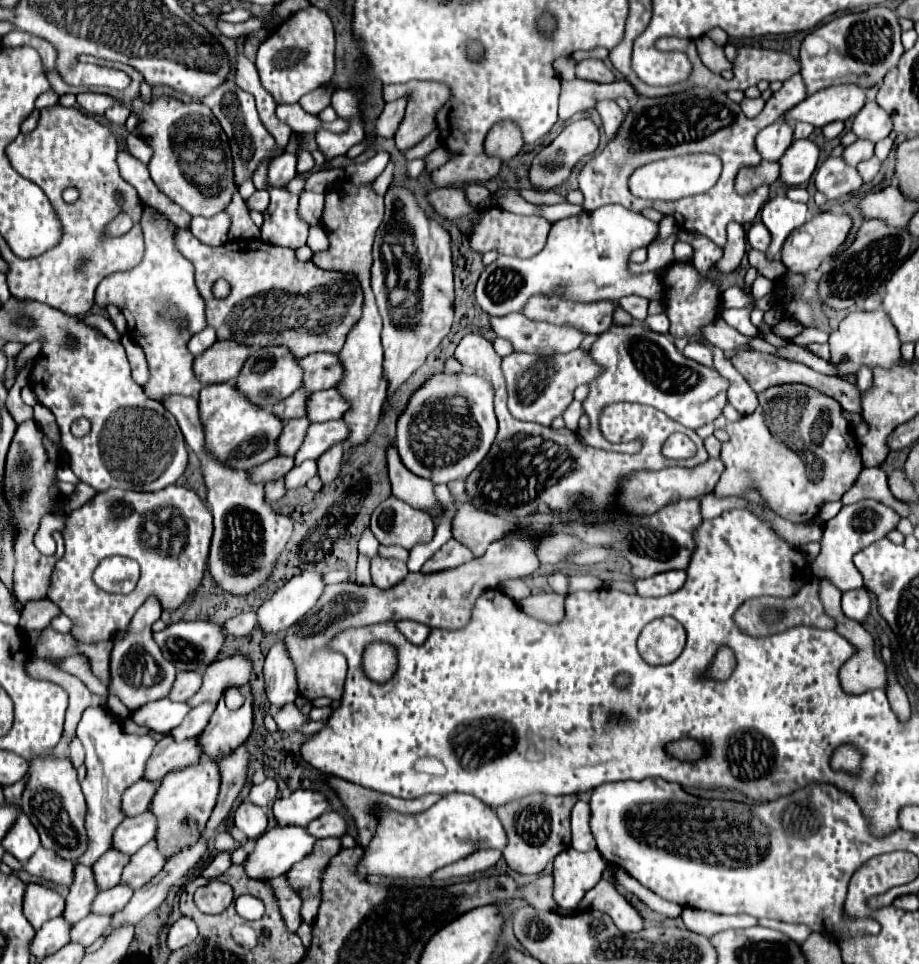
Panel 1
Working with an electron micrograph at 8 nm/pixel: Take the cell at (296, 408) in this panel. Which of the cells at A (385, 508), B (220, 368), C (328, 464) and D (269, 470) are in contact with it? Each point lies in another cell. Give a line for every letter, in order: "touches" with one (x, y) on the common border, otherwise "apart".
A: apart
B: apart
C: apart
D: apart

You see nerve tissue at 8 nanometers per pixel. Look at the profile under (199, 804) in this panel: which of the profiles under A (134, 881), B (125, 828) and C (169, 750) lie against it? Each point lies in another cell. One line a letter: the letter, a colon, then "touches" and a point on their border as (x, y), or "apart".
A: touches (161, 848)
B: touches (157, 822)
C: touches (181, 767)

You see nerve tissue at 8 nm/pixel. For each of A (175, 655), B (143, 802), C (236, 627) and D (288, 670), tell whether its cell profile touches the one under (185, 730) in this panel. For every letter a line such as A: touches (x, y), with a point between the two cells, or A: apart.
A: apart
B: apart
C: apart
D: apart

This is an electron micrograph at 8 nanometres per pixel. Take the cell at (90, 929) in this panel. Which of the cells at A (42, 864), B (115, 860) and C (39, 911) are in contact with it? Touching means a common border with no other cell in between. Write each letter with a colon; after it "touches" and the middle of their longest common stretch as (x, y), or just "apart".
A: apart
B: apart
C: apart

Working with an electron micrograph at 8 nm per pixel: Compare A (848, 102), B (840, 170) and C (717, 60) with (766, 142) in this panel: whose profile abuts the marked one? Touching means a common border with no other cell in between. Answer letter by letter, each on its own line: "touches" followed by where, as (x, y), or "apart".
A: touches (785, 123)
B: apart
C: apart

